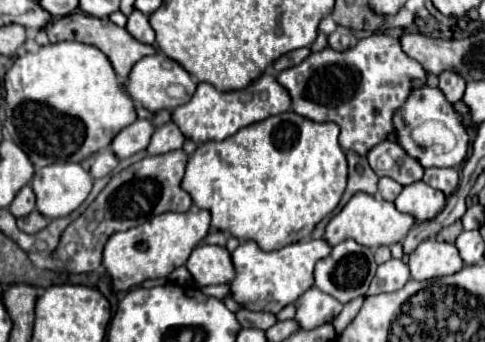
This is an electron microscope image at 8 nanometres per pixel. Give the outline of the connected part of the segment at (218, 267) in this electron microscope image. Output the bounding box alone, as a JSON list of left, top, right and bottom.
[185,244,235,286]

